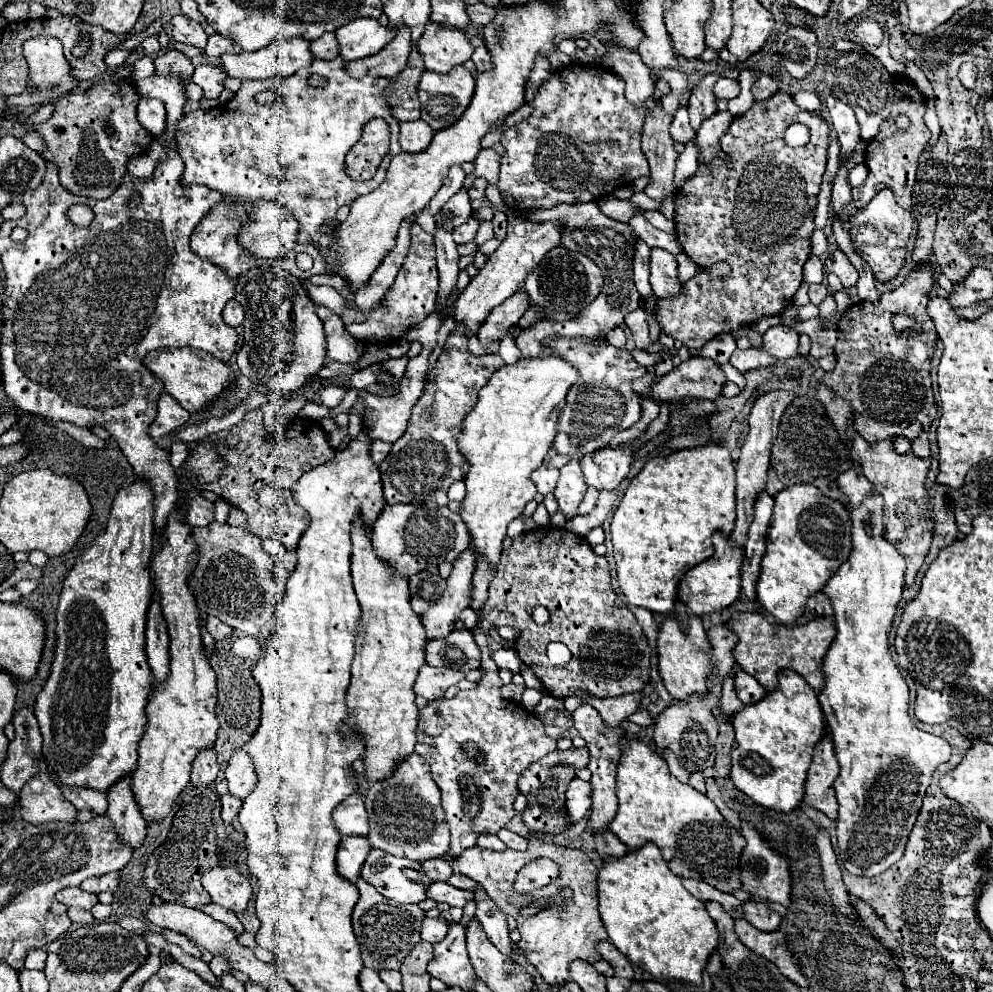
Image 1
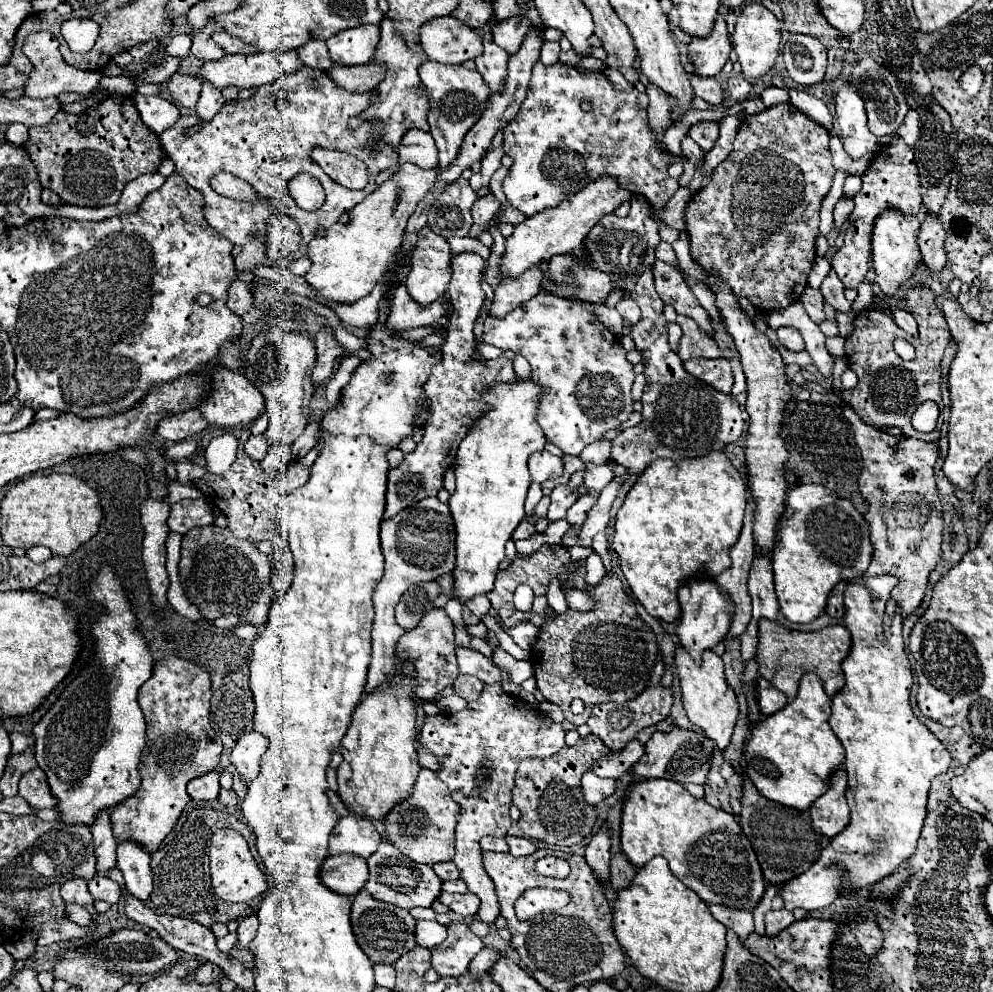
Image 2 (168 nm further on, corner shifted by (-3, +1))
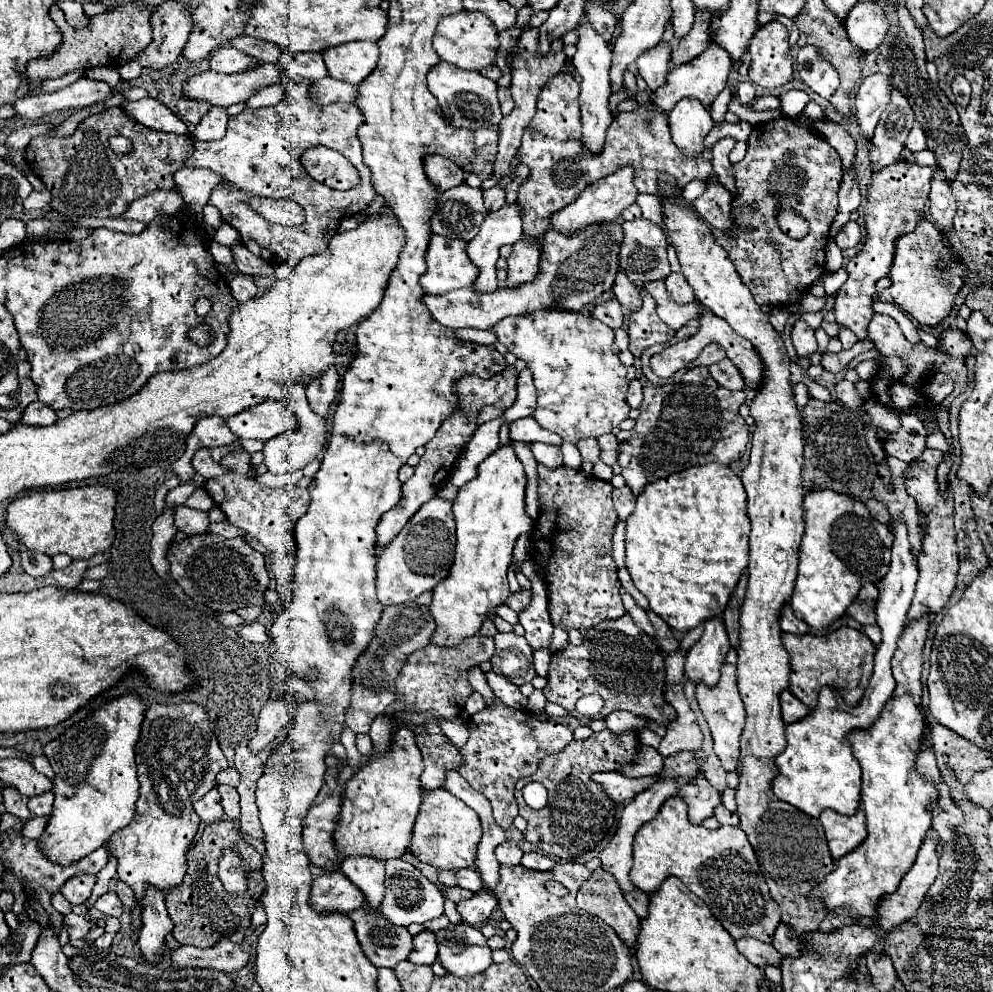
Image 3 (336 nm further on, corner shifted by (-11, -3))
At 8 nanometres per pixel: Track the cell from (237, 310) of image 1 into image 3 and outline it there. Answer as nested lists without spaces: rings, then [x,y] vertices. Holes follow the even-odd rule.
[[[239,273],[235,275],[231,281],[229,281],[229,287],[231,287],[231,295],[239,301],[239,303],[245,303],[249,299],[253,299],[257,295],[257,287],[253,283],[253,277],[247,275],[247,273]]]

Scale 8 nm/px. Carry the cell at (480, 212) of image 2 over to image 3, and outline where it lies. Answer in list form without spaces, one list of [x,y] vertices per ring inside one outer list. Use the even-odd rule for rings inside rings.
[[[495,185],[495,187],[485,189],[483,197],[485,197],[487,211],[497,211],[497,209],[501,209],[505,205],[505,189],[503,189],[503,185]]]

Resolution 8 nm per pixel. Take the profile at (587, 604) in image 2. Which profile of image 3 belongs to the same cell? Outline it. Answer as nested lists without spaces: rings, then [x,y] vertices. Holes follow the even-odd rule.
[[[537,463],[537,473],[539,473],[539,507],[541,513],[537,521],[533,523],[533,533],[531,533],[531,559],[535,561],[535,571],[543,579],[549,591],[549,615],[551,623],[555,627],[561,627],[565,631],[577,629],[583,635],[593,629],[593,625],[605,621],[605,619],[619,619],[625,615],[623,599],[621,599],[621,583],[617,577],[617,565],[613,561],[613,547],[611,547],[611,535],[613,535],[613,525],[617,521],[617,513],[613,509],[611,501],[611,483],[603,483],[601,479],[587,477],[585,473],[573,471],[571,467],[557,467],[549,469],[541,463]]]

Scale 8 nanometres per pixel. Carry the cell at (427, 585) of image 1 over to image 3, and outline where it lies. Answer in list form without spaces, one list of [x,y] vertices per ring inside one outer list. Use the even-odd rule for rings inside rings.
[[[403,603],[397,607],[385,607],[383,615],[373,631],[373,639],[367,649],[361,653],[353,667],[353,689],[351,689],[351,705],[345,713],[345,723],[355,733],[367,733],[373,719],[385,711],[387,705],[395,701],[397,689],[395,679],[401,673],[401,663],[405,659],[425,647],[435,631],[435,621],[429,613],[429,607],[421,607],[417,603]]]

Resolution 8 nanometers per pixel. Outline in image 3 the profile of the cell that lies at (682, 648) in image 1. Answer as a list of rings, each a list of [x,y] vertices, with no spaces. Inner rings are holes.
[[[725,663],[721,667],[721,681],[717,683],[717,687],[707,687],[707,685],[699,685],[697,687],[697,701],[699,707],[709,723],[713,741],[715,741],[715,753],[719,755],[725,771],[737,771],[737,761],[739,761],[739,739],[745,727],[745,711],[743,711],[743,701],[741,695],[737,691],[737,667]]]

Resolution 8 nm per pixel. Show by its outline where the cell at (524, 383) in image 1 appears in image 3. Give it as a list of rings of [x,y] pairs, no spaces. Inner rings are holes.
[[[501,447],[479,465],[479,475],[459,489],[453,501],[455,517],[455,559],[449,575],[433,589],[429,611],[435,619],[431,643],[441,647],[457,647],[463,639],[479,633],[487,613],[509,597],[507,571],[513,557],[515,541],[521,533],[533,529],[533,521],[525,513],[525,471],[515,457],[513,447]]]

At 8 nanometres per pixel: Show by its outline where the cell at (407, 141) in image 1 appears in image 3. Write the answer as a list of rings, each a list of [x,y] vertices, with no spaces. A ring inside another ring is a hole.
[[[439,155],[425,157],[425,171],[431,183],[435,183],[441,191],[447,191],[465,183],[465,173],[453,161]]]

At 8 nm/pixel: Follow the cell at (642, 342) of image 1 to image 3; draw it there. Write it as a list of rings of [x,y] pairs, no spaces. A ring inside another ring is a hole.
[[[617,273],[617,279],[613,283],[613,293],[617,297],[617,301],[629,309],[629,311],[639,311],[641,309],[641,297],[639,297],[639,287],[633,285],[627,275]]]

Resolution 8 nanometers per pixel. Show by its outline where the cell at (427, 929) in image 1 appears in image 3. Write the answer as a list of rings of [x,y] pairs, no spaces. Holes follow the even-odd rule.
[[[423,931],[413,937],[413,951],[409,961],[415,965],[431,965],[437,959],[437,941],[431,931]]]

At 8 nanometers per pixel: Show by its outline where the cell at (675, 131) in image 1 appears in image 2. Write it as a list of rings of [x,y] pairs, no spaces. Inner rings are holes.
[[[685,135],[685,137],[681,139],[681,149],[683,149],[683,155],[689,157],[693,163],[699,163],[701,157],[703,157],[701,147],[699,147],[697,143],[693,143],[693,139],[691,139],[689,135]]]

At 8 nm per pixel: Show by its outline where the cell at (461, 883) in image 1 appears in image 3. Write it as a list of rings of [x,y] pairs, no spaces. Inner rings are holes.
[[[447,887],[447,889],[443,889],[443,895],[445,895],[445,899],[449,899],[453,903],[459,903],[463,899],[469,899],[473,893],[469,893],[469,891],[461,889],[461,887]]]

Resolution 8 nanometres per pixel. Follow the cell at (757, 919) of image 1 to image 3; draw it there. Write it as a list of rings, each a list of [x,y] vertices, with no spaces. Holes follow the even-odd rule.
[[[783,923],[777,927],[775,937],[773,937],[773,947],[783,955],[783,957],[797,957],[799,955],[799,945],[795,943],[795,939],[791,937],[789,927],[785,927]]]

